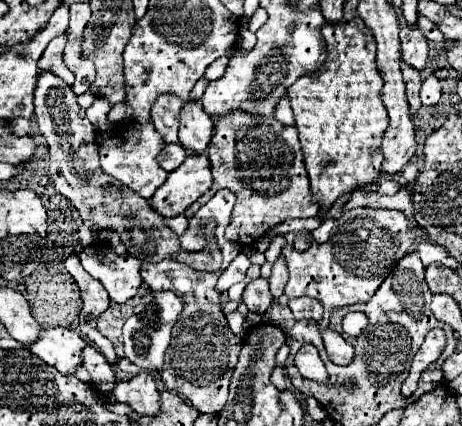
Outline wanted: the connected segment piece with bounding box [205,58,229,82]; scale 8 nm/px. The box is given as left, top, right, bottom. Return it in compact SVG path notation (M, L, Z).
M219 58L219 60L215 60L209 68L207 68L207 72L205 72L205 78L211 82L211 80L217 80L219 76L223 76L223 72L225 72L225 68L227 68L227 58Z

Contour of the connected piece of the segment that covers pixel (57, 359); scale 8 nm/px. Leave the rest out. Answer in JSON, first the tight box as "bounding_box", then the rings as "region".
{"bounding_box":[29,328,85,374],"region":[[[49,328],[41,330],[41,336],[29,350],[39,356],[45,364],[57,368],[61,374],[75,374],[81,366],[81,352],[85,348],[85,340],[67,328]]]}

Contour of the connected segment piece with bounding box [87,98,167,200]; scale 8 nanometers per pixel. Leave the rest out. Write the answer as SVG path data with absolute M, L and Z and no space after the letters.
M97 98L91 108L87 108L87 118L95 128L97 134L97 146L99 146L99 156L101 156L101 168L103 172L111 174L117 178L121 184L127 188L135 190L139 196L149 200L155 190L167 180L167 172L159 166L157 156L161 148L165 146L163 136L153 128L153 124L137 124L137 122L125 122L121 126L111 126L107 122L107 112L111 104L105 98Z

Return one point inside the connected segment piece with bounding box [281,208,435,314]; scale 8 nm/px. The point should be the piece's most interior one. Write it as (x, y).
(365, 243)

